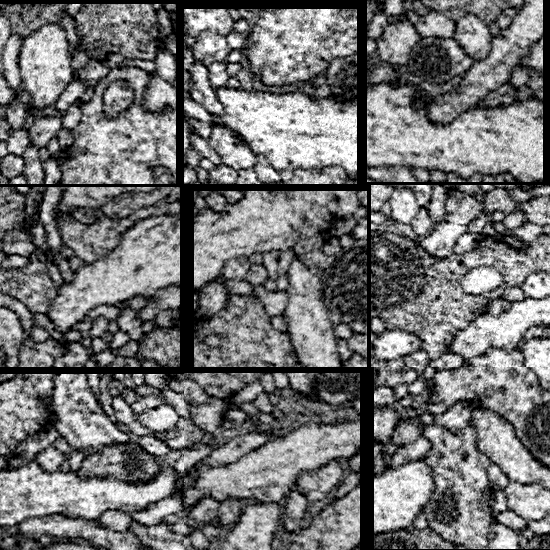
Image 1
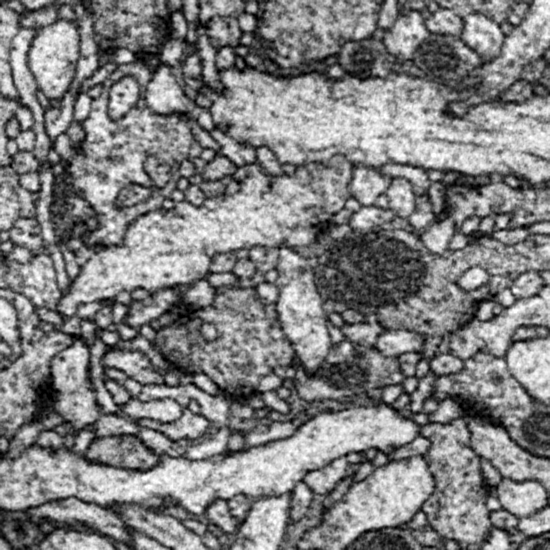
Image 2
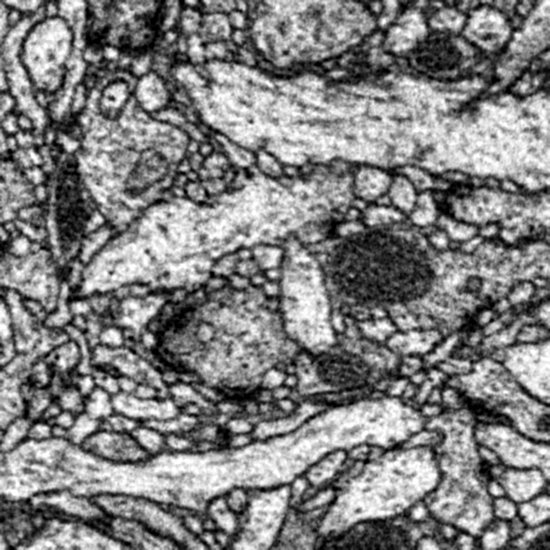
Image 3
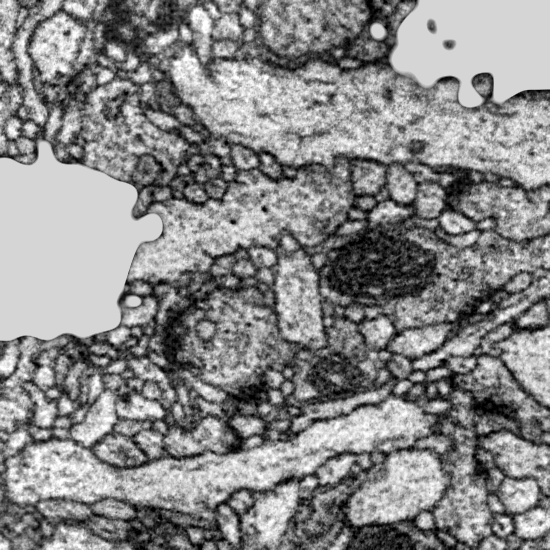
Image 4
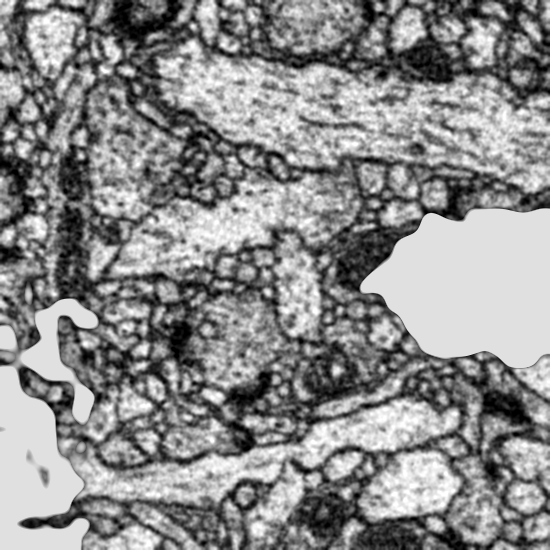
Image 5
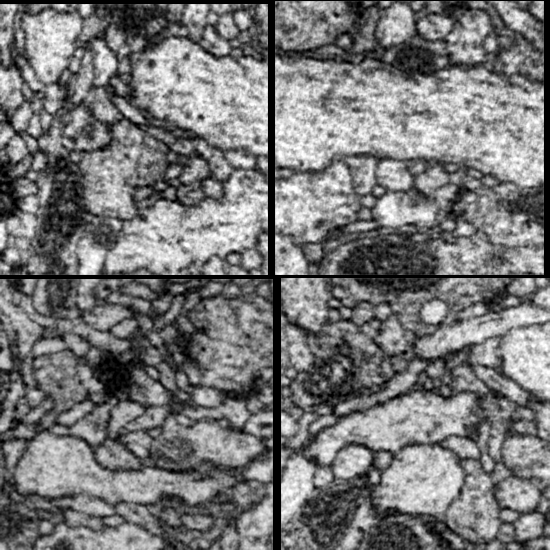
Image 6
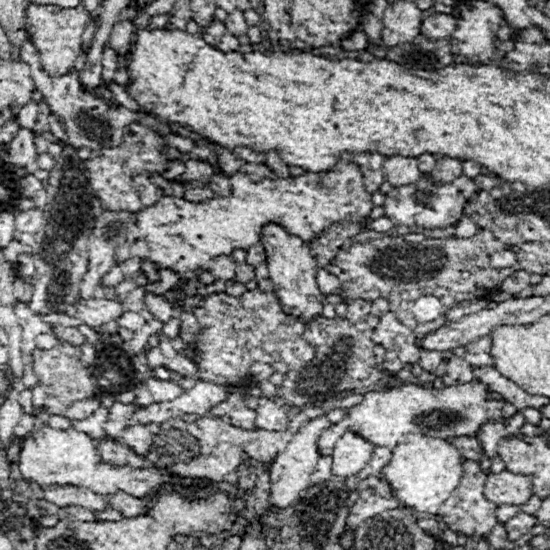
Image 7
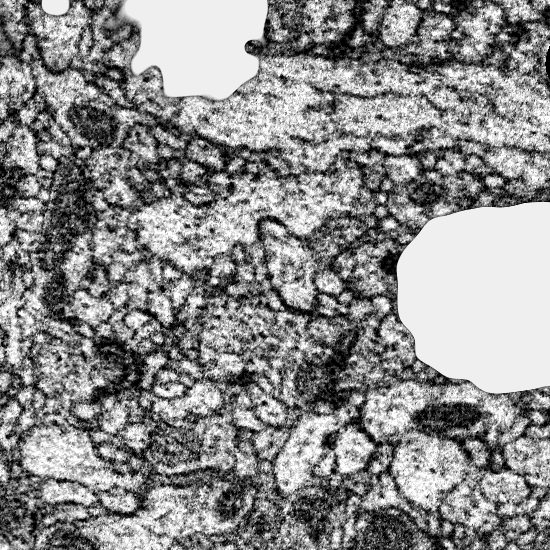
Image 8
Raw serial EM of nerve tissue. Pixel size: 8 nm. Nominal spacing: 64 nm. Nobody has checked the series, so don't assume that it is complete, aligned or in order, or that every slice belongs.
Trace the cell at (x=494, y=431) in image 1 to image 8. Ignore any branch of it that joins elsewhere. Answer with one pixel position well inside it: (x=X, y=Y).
(x=548, y=464)

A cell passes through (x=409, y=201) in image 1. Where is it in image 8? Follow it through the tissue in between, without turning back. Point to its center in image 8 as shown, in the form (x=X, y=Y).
(x=400, y=171)

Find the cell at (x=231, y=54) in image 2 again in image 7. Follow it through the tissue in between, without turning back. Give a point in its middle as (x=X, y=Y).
(x=217, y=36)

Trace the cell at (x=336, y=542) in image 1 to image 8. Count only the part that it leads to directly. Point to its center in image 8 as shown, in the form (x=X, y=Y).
(x=425, y=469)

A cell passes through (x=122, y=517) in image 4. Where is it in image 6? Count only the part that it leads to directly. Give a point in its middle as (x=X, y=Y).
(x=84, y=503)

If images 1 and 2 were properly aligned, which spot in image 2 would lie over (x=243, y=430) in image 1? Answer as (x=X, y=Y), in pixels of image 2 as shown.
(x=253, y=425)

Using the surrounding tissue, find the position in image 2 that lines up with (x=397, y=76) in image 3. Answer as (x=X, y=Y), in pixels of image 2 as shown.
(x=397, y=72)

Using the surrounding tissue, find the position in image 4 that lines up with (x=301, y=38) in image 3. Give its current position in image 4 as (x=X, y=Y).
(x=308, y=32)

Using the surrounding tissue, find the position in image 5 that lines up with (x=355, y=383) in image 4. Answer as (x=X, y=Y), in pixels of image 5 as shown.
(x=356, y=382)

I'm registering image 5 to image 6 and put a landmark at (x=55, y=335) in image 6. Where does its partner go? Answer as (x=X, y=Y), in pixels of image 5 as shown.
(x=63, y=326)

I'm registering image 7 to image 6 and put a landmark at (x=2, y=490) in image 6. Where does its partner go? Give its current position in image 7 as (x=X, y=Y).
(x=4, y=487)

